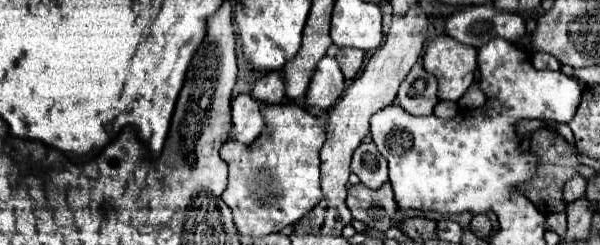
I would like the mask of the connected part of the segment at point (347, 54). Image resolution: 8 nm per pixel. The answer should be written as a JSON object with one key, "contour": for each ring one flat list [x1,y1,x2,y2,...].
{"contour":[[339,48,335,60,339,62,339,68,343,72,343,76,347,80,353,80,363,64,363,58,365,58,365,52,359,50,359,48]]}

